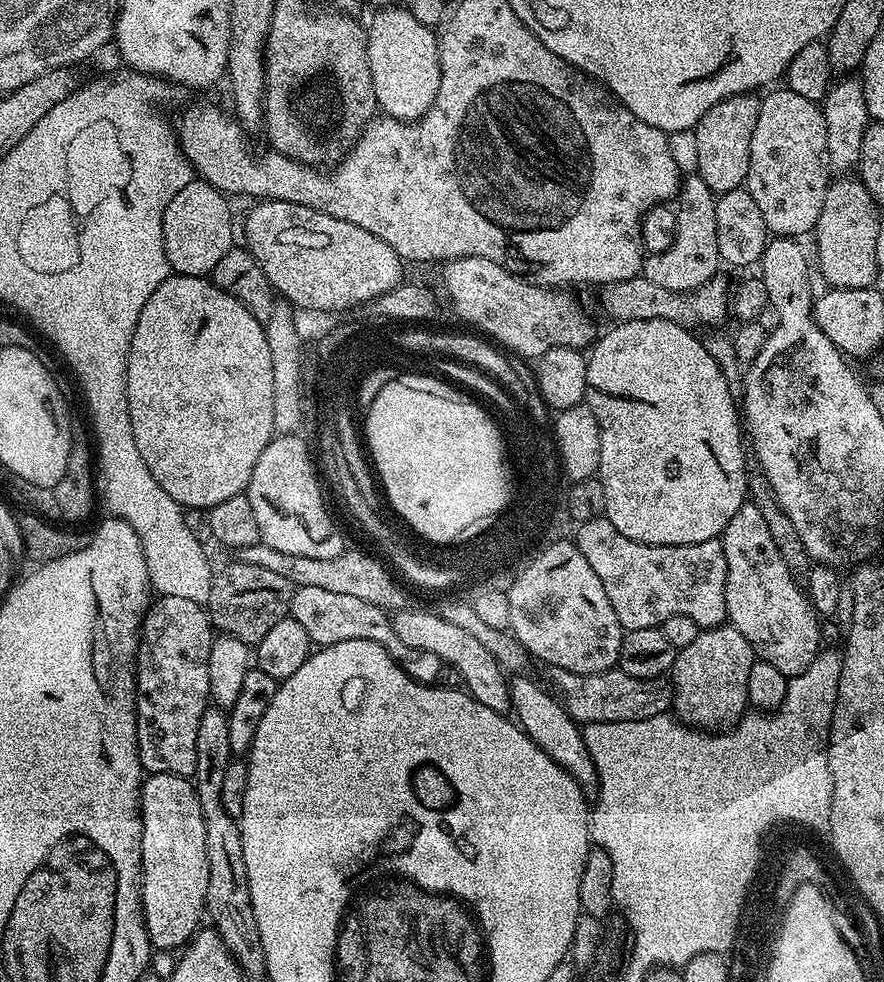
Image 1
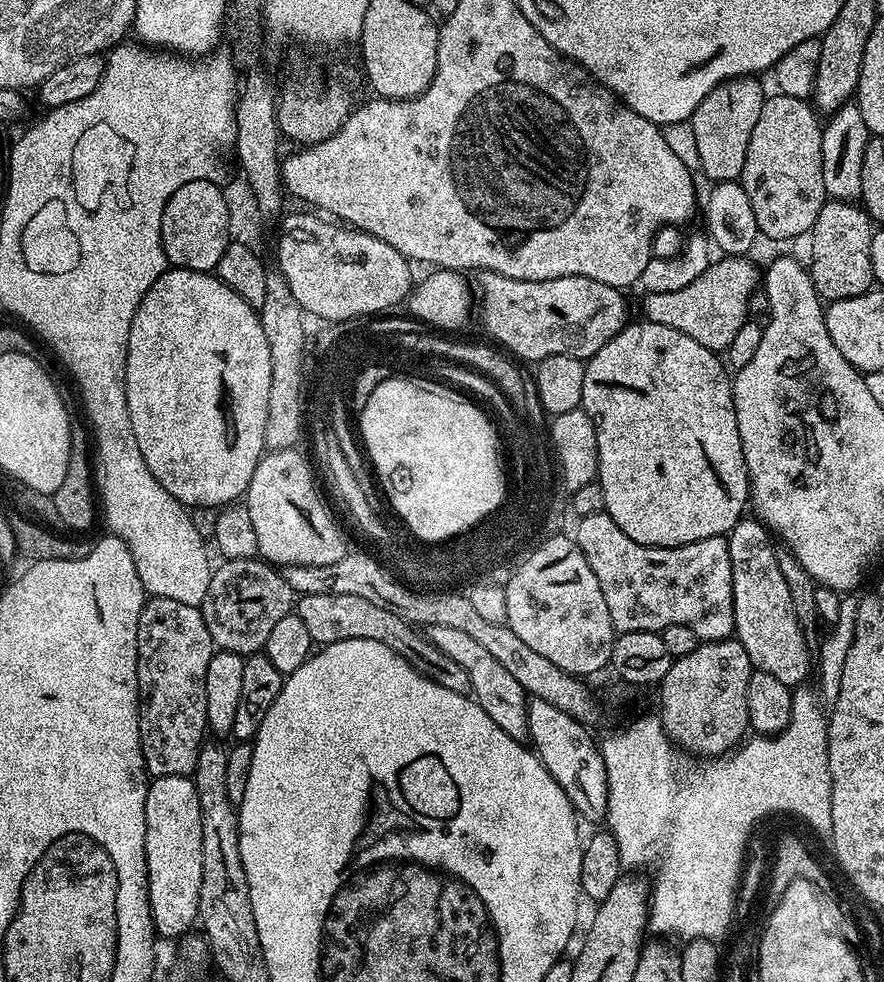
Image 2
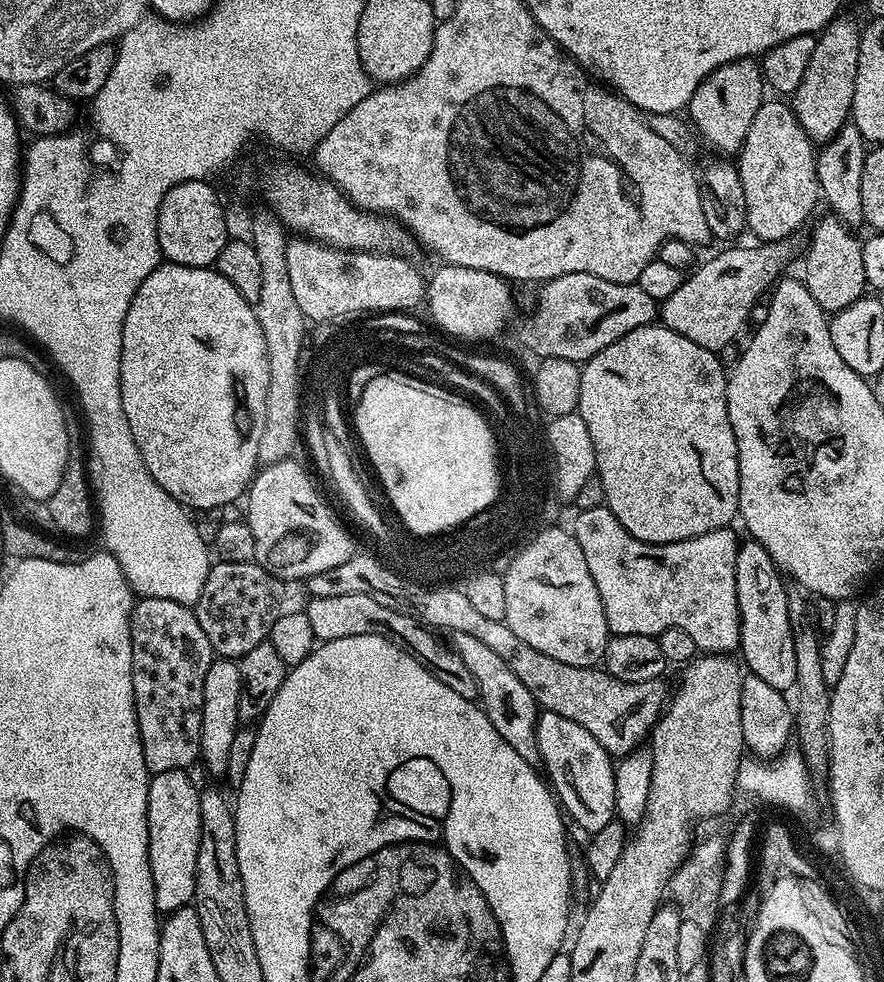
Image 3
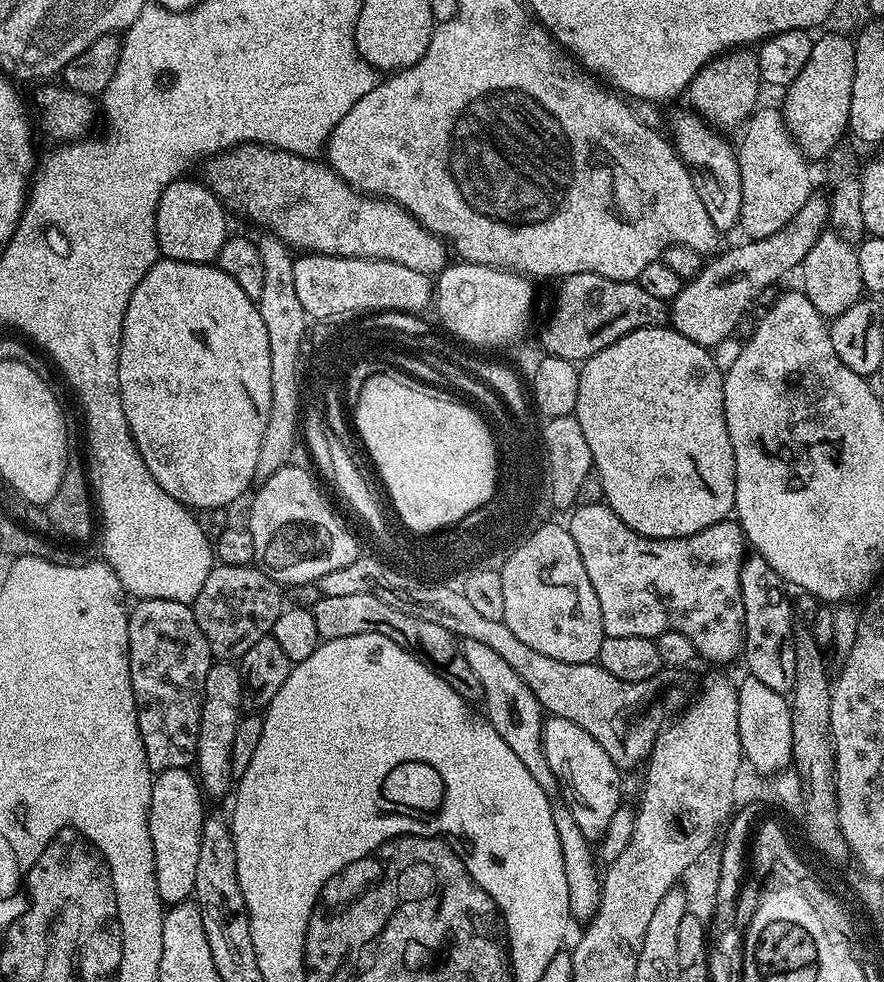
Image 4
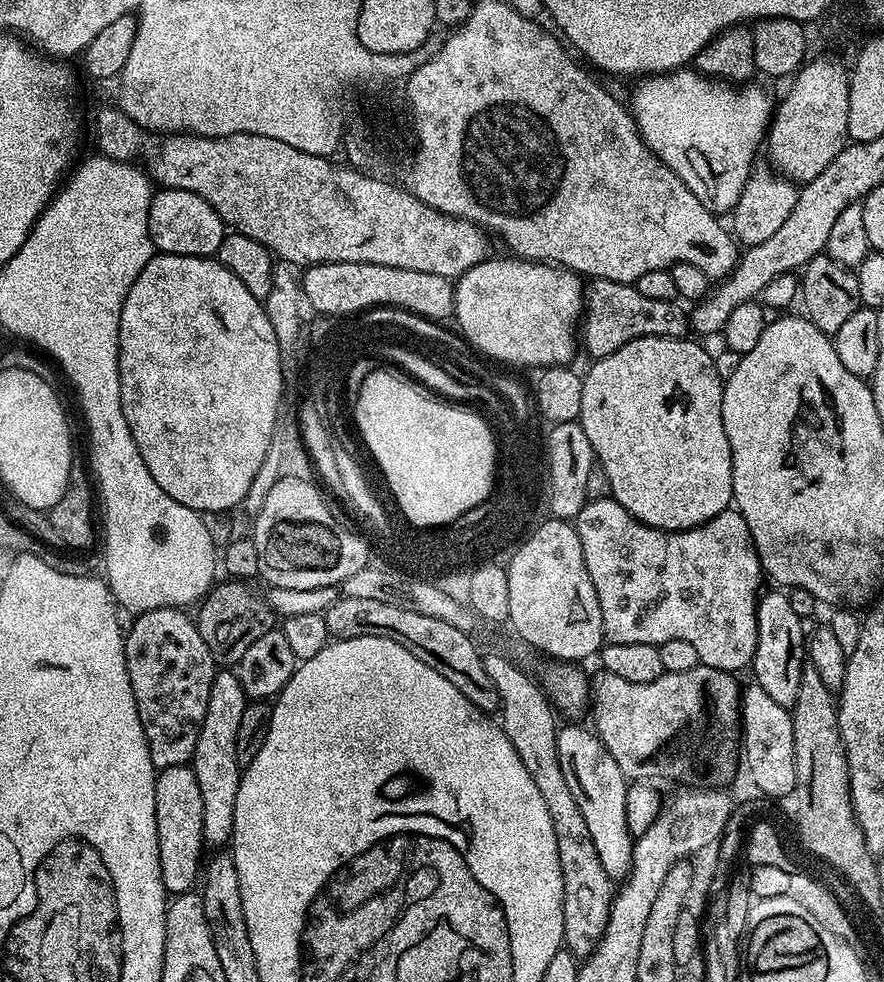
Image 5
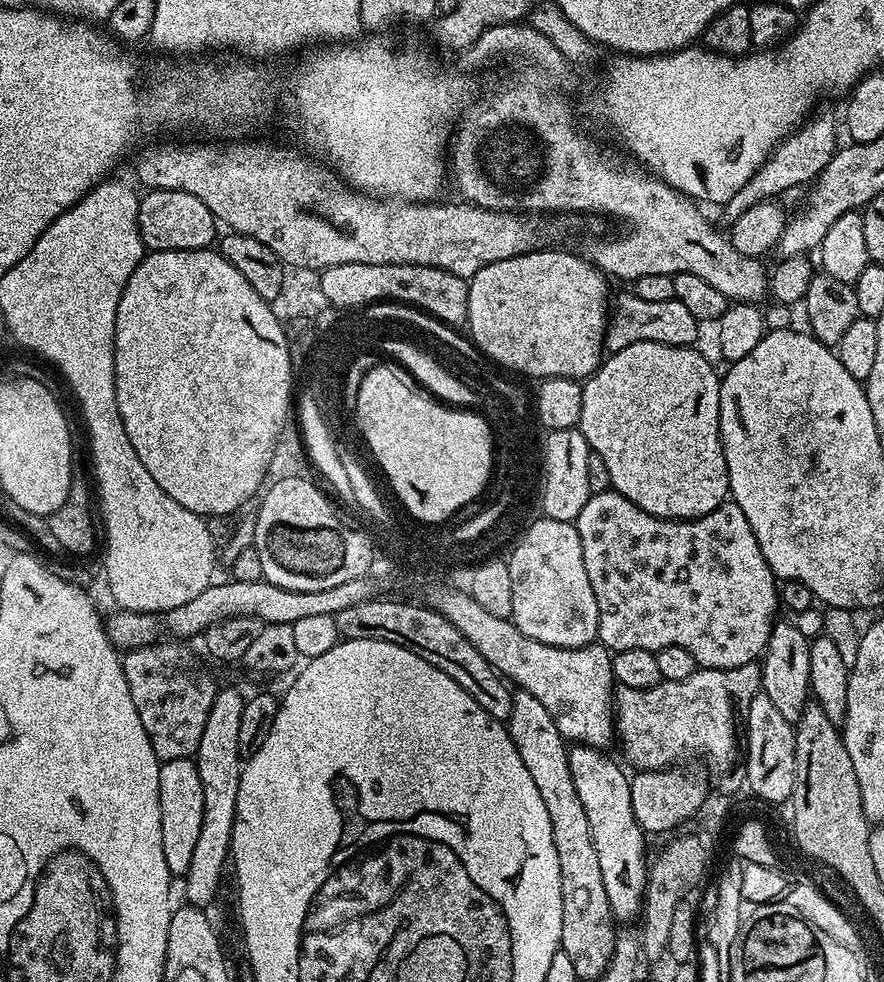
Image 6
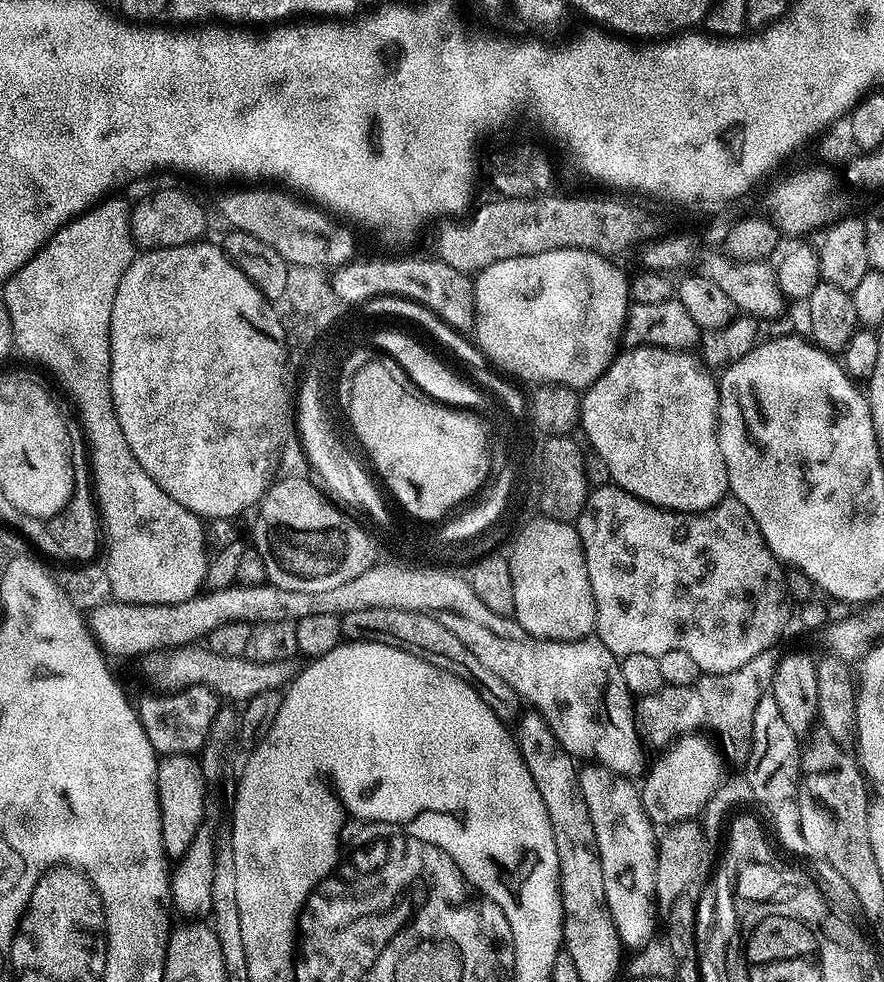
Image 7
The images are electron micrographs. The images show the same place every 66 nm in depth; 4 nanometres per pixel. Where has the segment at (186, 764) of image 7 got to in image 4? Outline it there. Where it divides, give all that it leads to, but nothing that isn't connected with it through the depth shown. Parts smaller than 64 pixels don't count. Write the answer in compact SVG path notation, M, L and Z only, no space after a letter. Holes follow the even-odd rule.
M189 769L155 773L150 794L148 829L154 846L156 889L165 905L181 904L194 893L194 873L198 870L198 850L202 850L205 793Z

